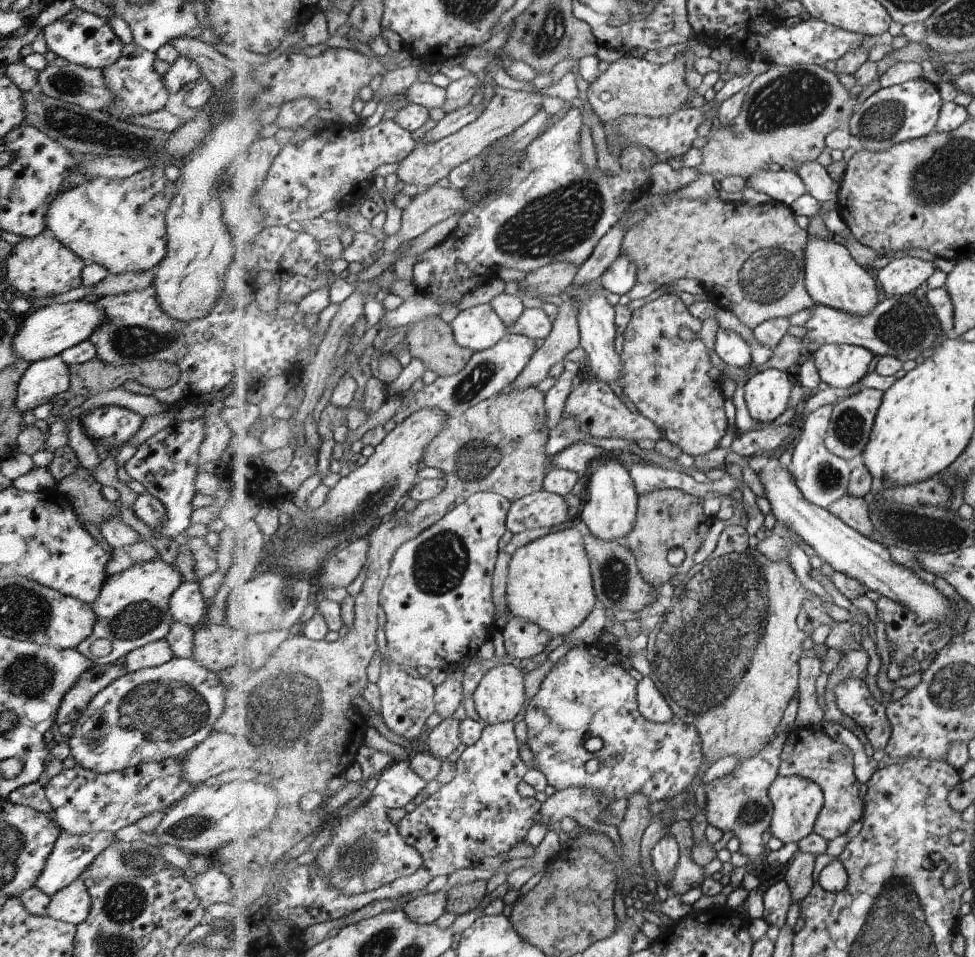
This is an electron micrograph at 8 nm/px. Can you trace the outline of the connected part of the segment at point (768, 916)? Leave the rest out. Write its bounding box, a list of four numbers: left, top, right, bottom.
[764,878,793,928]

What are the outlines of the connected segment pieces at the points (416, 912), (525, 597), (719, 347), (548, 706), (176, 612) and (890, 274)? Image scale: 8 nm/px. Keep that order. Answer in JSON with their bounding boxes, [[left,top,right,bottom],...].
[[403,893,446,923],[507,528,598,637],[715,328,753,368],[521,643,705,803],[167,581,207,629],[877,256,937,297]]

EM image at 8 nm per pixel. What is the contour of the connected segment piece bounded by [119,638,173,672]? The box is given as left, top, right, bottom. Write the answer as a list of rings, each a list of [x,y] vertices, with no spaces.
[[[165,638],[147,643],[142,647],[128,652],[122,663],[126,672],[136,671],[147,667],[156,667],[168,660],[171,660],[172,652]]]

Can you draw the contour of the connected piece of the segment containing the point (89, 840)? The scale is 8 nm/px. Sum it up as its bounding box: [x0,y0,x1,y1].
[33,830,115,897]

